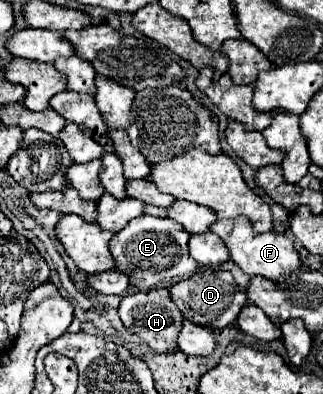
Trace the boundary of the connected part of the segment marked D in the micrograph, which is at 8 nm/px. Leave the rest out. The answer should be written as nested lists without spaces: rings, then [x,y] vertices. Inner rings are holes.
[[[205,269],[201,273],[195,273],[193,277],[171,285],[169,293],[185,319],[209,329],[223,329],[231,325],[247,303],[247,295],[239,291],[233,275],[223,269]]]

